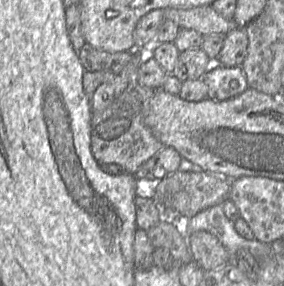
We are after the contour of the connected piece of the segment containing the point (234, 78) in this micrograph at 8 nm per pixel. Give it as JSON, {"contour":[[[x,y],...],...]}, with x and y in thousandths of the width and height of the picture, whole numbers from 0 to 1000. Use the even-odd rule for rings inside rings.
{"contour":[[[750,220],[711,273],[732,301],[732,343],[754,350],[803,350],[873,308],[849,231],[796,234]]]}

